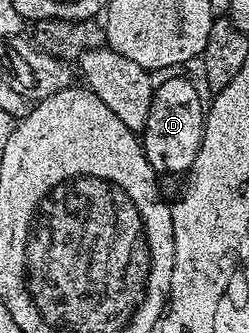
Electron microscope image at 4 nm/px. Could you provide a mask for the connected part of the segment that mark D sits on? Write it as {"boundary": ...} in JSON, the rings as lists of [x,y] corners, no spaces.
{"boundary":[[[170,77],[155,86],[152,109],[142,132],[141,145],[146,160],[152,165],[155,174],[187,174],[195,163],[202,144],[205,127],[206,103],[199,89],[184,77]]]}

